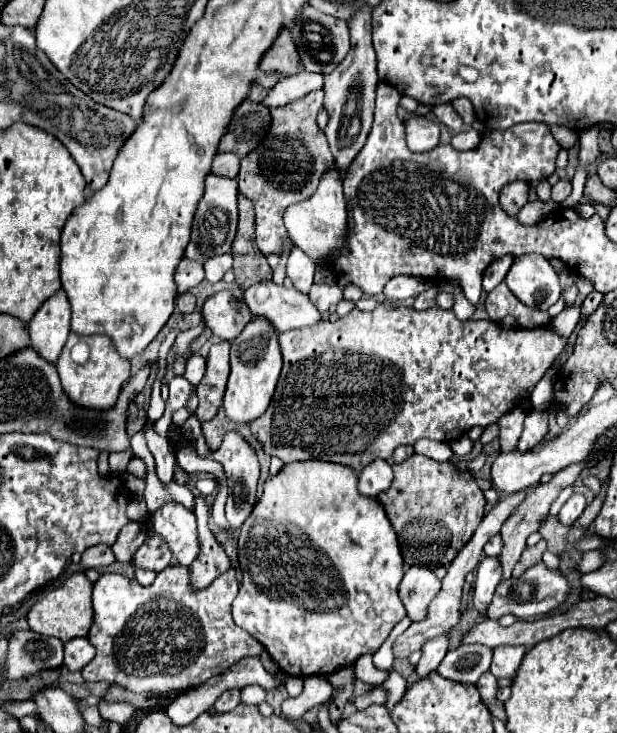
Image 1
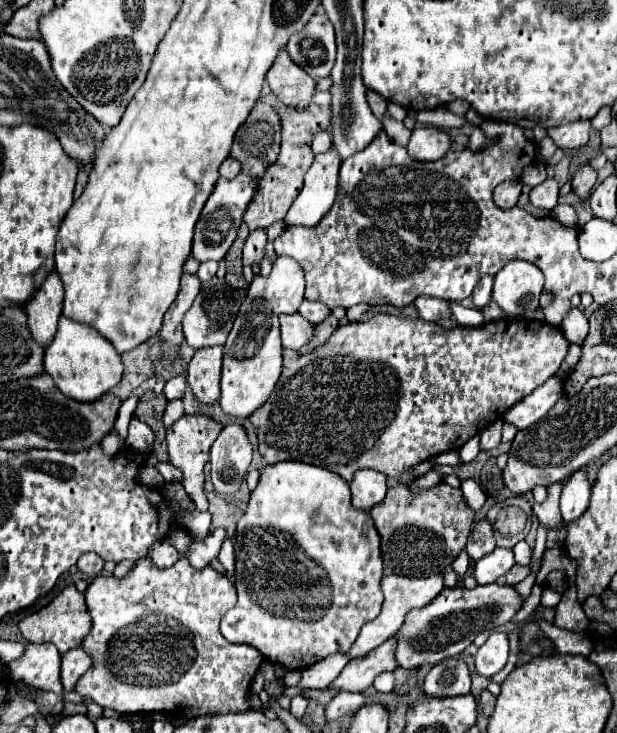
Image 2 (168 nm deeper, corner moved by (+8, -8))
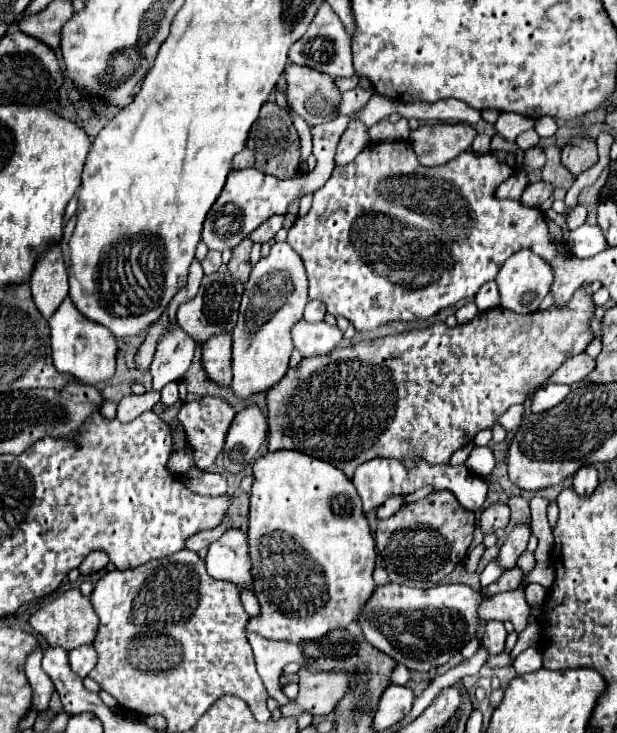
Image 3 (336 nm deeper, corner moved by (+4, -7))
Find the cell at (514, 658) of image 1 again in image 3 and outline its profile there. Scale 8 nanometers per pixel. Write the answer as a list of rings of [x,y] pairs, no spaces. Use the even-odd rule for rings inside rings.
[[[489,620],[485,624],[485,634],[483,634],[481,642],[483,642],[485,650],[489,652],[489,656],[503,654],[503,650],[505,650],[505,638],[507,638],[507,632],[503,628],[503,622]]]

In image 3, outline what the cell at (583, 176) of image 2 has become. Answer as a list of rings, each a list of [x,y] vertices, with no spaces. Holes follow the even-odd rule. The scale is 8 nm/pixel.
[[[575,138],[569,146],[563,148],[561,152],[561,162],[563,166],[573,174],[573,176],[579,176],[581,172],[589,170],[591,166],[595,166],[599,160],[597,156],[597,146],[593,140],[589,138]]]

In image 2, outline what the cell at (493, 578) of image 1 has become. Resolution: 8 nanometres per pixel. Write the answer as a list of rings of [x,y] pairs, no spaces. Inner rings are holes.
[[[495,547],[491,553],[487,553],[475,563],[475,579],[479,585],[495,583],[497,577],[505,575],[513,565],[515,565],[513,549]]]

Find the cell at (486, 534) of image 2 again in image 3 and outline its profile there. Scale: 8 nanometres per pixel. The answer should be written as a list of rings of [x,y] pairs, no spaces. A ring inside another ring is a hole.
[[[491,504],[489,508],[483,510],[479,518],[479,528],[483,534],[491,534],[499,530],[501,526],[509,524],[509,506],[507,504]]]

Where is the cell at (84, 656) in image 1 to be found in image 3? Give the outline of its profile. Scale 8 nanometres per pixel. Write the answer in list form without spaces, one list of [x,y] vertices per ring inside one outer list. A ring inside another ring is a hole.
[[[81,646],[77,650],[71,650],[69,664],[79,678],[85,678],[97,664],[97,652],[93,650],[93,646]]]

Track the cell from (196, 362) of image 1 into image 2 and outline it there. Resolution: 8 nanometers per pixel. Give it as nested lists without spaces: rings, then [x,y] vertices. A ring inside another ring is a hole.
[[[177,375],[165,383],[163,395],[167,397],[167,401],[179,399],[179,397],[183,397],[183,393],[185,393],[185,377],[183,375]]]

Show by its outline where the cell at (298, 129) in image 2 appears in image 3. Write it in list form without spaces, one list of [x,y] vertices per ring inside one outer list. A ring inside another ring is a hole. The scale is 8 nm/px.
[[[361,88],[345,92],[341,98],[341,104],[339,104],[339,114],[353,114],[357,108],[365,106],[365,100],[369,100],[369,98],[371,98],[371,94]]]

